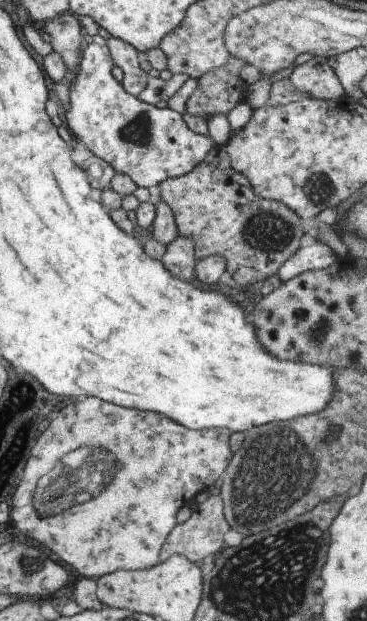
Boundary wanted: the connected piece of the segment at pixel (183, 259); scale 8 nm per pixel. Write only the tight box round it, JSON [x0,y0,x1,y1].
[159,235,195,283]

